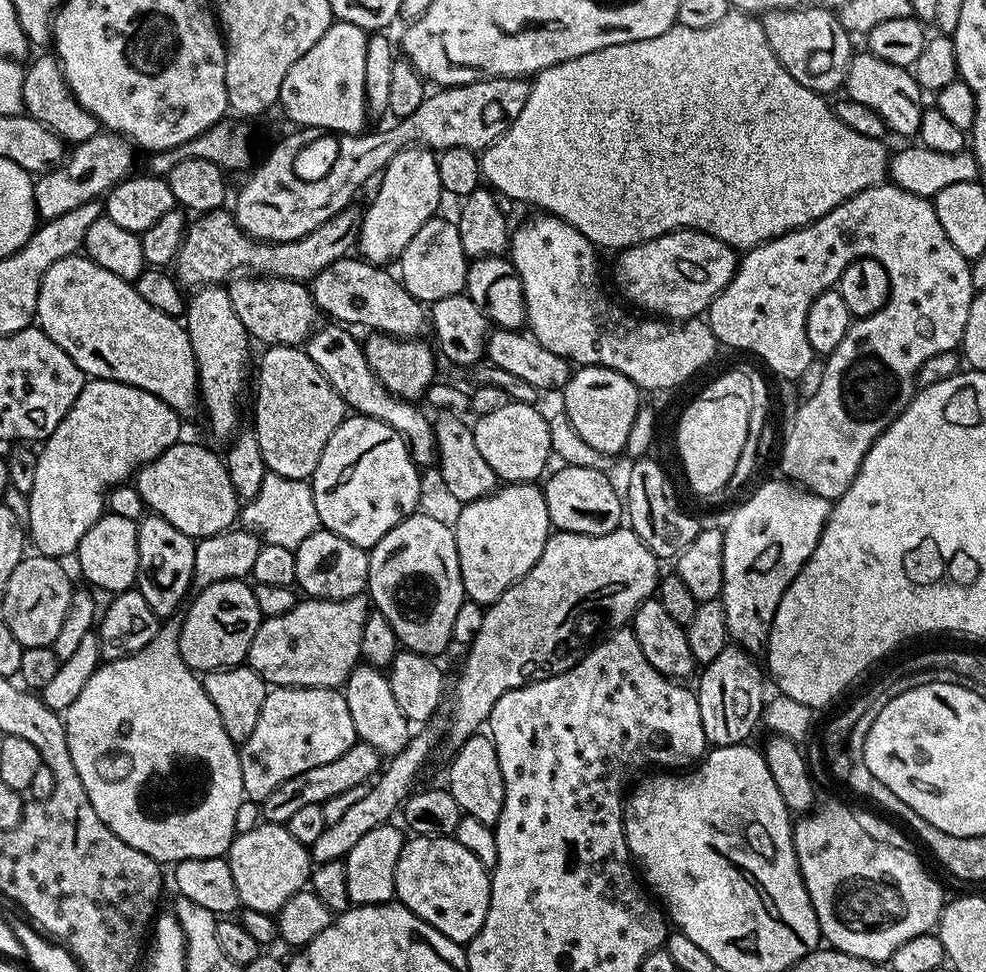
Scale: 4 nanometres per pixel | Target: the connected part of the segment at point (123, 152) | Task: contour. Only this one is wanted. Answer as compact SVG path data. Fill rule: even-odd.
M97 130L94 138L86 138L86 142L75 145L61 163L35 181L37 217L45 222L92 199L103 197L114 185L133 175L136 155L137 149L127 136L119 132Z

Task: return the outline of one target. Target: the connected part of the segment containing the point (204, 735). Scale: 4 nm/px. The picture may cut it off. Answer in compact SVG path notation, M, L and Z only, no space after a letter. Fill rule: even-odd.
M176 618L165 619L161 623L158 634L142 650L130 654L121 660L110 660L101 663L96 673L82 686L82 694L74 698L67 712L63 713L64 729L68 735L70 746L70 758L74 758L74 770L78 770L78 778L82 778L82 786L86 786L86 794L90 798L90 806L94 806L98 818L110 826L126 846L134 846L134 850L142 850L150 858L154 858L161 866L173 866L186 859L215 860L227 853L232 839L236 837L238 825L236 815L240 807L246 804L244 787L242 786L242 766L240 765L240 753L238 745L232 741L230 734L226 734L226 726L222 726L222 718L218 718L218 710L210 698L206 698L201 677L193 669L180 653L180 626L181 621Z

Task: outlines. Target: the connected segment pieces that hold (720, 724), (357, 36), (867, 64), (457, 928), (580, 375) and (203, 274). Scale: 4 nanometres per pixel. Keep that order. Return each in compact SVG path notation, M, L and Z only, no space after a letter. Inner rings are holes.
M729 646L714 658L714 662L703 665L700 676L700 685L695 685L694 691L698 698L698 710L702 714L702 730L706 734L709 745L721 748L722 746L734 746L751 741L752 731L756 723L760 724L764 715L766 695L764 696L764 676L760 668L755 664L753 657L739 646Z
M334 22L326 34L290 66L290 74L282 78L278 104L284 107L293 125L316 127L333 134L365 131L364 119L370 116L364 98L368 38L369 33L358 26Z
M857 51L848 67L844 88L847 99L862 102L862 106L870 106L870 110L877 112L884 119L889 133L912 137L919 133L926 101L909 69L894 66L894 62L886 62L870 51Z
M412 836L411 839L405 843L401 857L398 858L394 882L396 883L395 899L399 901L399 903L407 906L415 916L422 918L430 926L434 926L434 930L438 930L443 936L450 938L458 945L467 945L468 941L473 940L482 930L482 922L486 922L486 914L490 906L490 894L492 893L492 877L489 869L484 868L482 862L478 862L478 858L474 858L474 854L470 854L470 850L466 850L466 846L459 844L453 837L439 836L438 838L430 838L429 836Z
M593 364L577 367L562 390L563 396L563 415L570 418L570 426L574 426L579 436L594 446L601 457L620 456L625 451L630 428L642 405L641 389L630 382L626 374L618 374L618 370Z
M349 206L342 209L340 213L327 218L326 222L316 230L311 230L305 237L280 244L268 243L248 236L236 223L231 211L205 212L197 215L193 219L196 220L193 224L191 221L187 225L184 241L180 244L180 252L174 261L175 271L185 281L188 279L192 286L224 282L241 270L261 276L277 276L283 280L311 282L320 271L326 270L332 262L347 257L359 245L364 208L356 207Z

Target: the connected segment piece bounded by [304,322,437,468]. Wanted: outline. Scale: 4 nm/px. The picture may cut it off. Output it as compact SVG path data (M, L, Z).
M336 322L326 324L317 327L305 341L304 349L310 360L322 370L323 376L334 386L351 411L386 422L408 441L409 452L417 465L424 468L433 465L437 457L433 421L418 408L419 405L401 400L382 386L366 362L361 341L354 338L351 329Z

